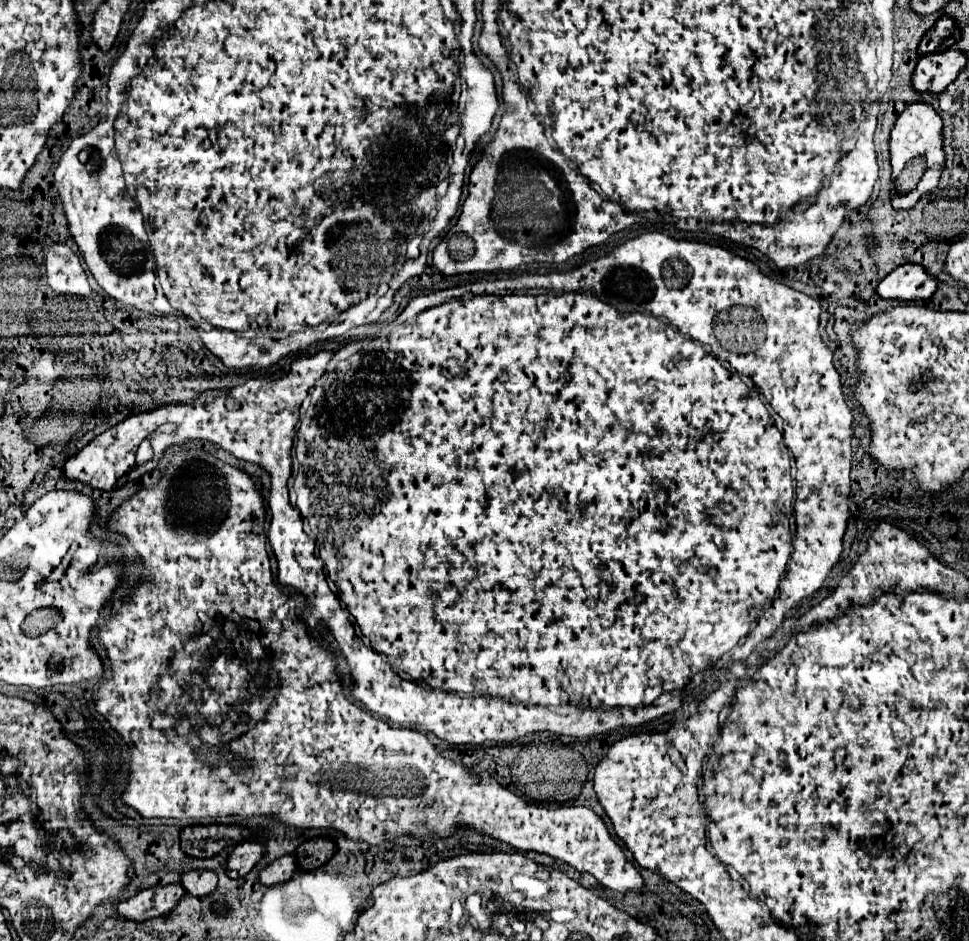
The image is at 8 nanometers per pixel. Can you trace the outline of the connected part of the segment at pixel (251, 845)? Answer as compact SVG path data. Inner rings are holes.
M262 840L240 842L228 856L228 876L240 878L246 876L264 856L266 844Z

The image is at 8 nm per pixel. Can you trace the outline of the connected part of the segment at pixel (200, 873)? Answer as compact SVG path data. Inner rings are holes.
M192 870L182 876L180 880L184 884L184 890L192 896L208 896L218 886L218 876L212 870Z

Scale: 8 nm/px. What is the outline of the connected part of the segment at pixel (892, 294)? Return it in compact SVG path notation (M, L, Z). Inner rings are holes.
M906 262L890 272L876 288L878 296L882 298L896 298L896 300L928 300L938 288L938 280L922 266Z

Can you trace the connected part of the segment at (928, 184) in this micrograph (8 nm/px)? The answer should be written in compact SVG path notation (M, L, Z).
M914 102L910 104L896 120L896 126L892 130L892 136L890 136L890 154L892 154L892 180L902 172L904 164L908 160L912 160L914 156L922 154L926 156L926 172L918 184L916 190L908 192L908 194L896 194L892 196L892 206L894 208L912 208L926 192L930 192L932 188L938 186L940 182L940 176L944 172L944 166L946 166L946 154L944 154L944 138L942 138L942 128L944 128L944 122L942 122L942 116L934 110L934 106L926 104L926 102Z

